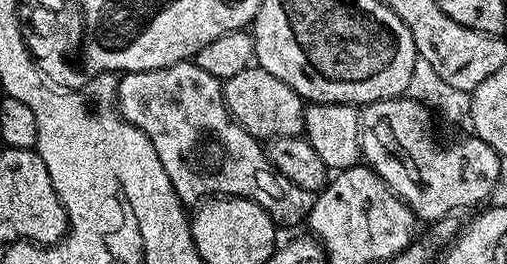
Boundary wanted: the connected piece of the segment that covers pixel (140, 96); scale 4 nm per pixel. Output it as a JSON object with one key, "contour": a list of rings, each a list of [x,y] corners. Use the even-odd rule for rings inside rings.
{"contour":[[[192,61],[178,62],[175,66],[159,68],[158,70],[130,70],[120,75],[117,83],[117,101],[116,109],[122,118],[127,119],[135,128],[139,128],[151,140],[155,152],[159,152],[159,164],[163,164],[163,172],[167,172],[167,180],[171,180],[173,191],[181,197],[182,203],[192,204],[200,203],[202,200],[213,196],[213,188],[219,188],[219,196],[228,196],[239,198],[239,192],[247,190],[255,194],[255,204],[262,206],[266,212],[273,217],[274,223],[278,227],[297,226],[306,221],[309,207],[311,205],[311,196],[305,190],[300,190],[298,186],[292,186],[286,178],[281,182],[275,182],[273,176],[267,172],[239,172],[239,162],[233,164],[233,156],[239,152],[245,154],[247,146],[254,146],[258,139],[250,134],[243,136],[239,128],[233,128],[225,117],[229,110],[225,106],[225,96],[223,86],[215,76],[210,72],[205,72],[203,68],[194,65]],[[217,150],[229,150],[229,162],[223,166],[221,172],[217,172]],[[233,168],[237,168],[237,188],[233,190]]]}

